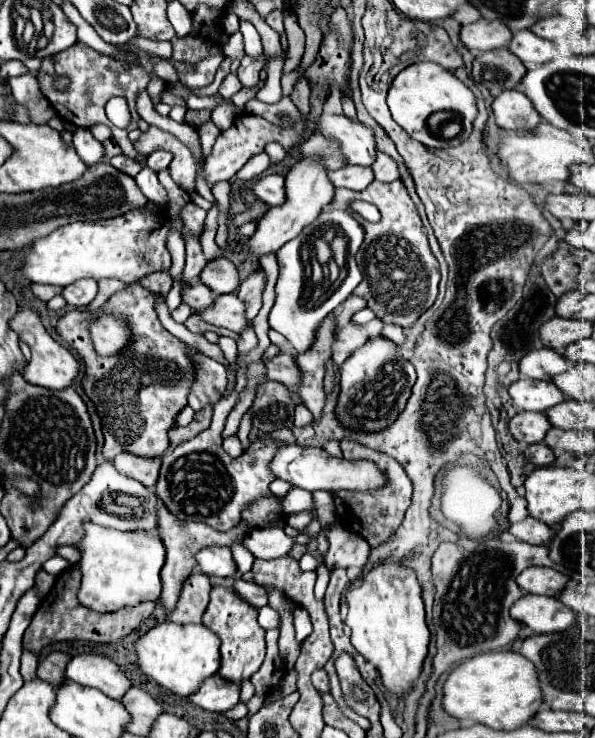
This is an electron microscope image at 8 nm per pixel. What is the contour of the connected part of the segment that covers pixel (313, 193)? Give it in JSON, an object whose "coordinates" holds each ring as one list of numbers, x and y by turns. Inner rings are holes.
{"coordinates":[[315,158,299,160,287,174,287,200,283,206,269,208,259,220,255,234,247,240,247,252,255,258,277,252,285,242,295,238,313,218,321,212,321,208,333,200,333,184,325,174,325,166,321,166]]}

